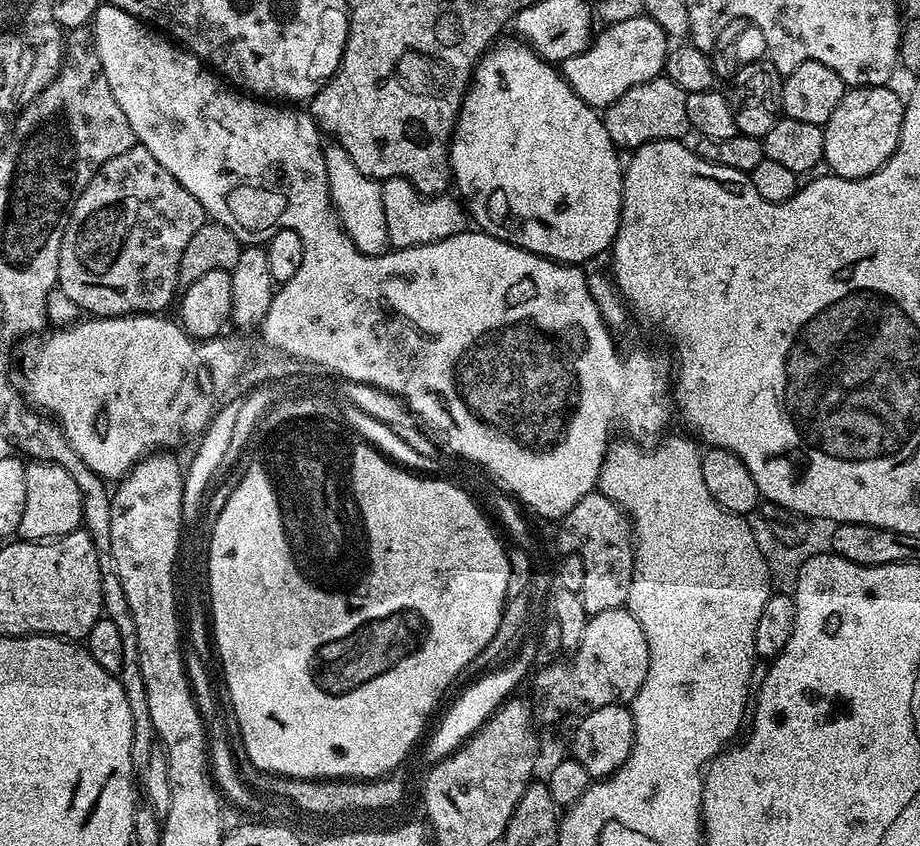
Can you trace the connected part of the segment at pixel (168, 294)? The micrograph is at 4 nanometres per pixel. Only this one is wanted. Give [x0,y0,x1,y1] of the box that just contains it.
[58,142,206,317]

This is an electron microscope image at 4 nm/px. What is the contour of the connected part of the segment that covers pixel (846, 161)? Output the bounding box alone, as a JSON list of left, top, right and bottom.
[824,86,904,180]

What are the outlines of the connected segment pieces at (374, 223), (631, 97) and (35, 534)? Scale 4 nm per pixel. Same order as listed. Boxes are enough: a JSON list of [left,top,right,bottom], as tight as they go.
[[324,142,390,256],[602,74,690,150],[18,460,82,542]]

